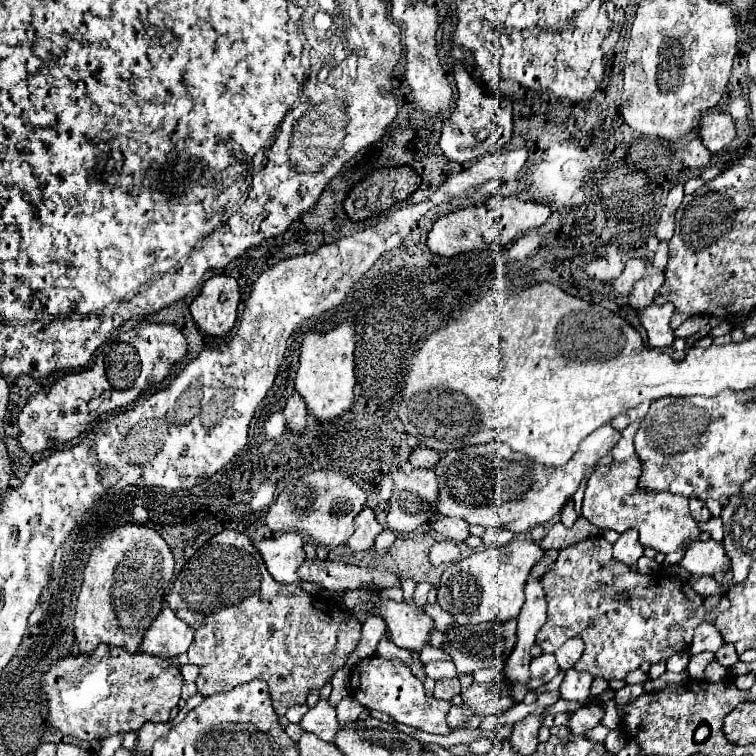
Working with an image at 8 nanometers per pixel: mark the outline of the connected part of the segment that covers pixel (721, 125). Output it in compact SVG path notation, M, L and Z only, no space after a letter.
M725 112L705 114L699 122L699 138L709 152L721 152L727 148L735 138L735 124L733 118Z

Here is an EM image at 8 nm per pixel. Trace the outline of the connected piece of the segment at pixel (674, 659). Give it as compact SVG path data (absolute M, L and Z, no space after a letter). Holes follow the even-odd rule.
M689 649L674 654L666 661L667 671L679 673L687 668L690 661L690 651ZM683 655L683 656L682 656Z

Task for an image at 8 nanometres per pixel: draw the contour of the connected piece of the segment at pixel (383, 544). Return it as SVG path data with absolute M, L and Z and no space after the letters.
M383 530L381 534L377 534L377 538L375 538L375 544L373 544L373 548L377 550L377 552L381 552L381 550L387 550L393 542L395 542L395 532L393 530Z

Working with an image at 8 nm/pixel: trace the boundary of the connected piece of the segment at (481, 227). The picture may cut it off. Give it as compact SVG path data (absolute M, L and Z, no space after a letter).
M487 198L483 204L479 206L467 206L467 208L459 208L451 214L441 216L433 228L429 230L427 236L427 244L429 248L439 254L439 256L455 256L461 252L473 252L473 250L483 250L489 244L499 240L499 212L495 212L495 200Z

